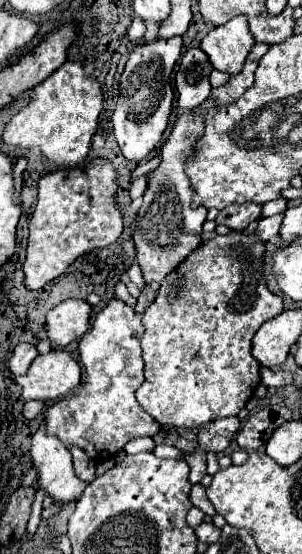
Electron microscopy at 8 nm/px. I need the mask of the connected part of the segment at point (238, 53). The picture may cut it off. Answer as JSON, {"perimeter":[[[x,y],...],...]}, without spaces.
{"perimeter":[[[235,16],[227,24],[213,28],[201,40],[201,50],[209,56],[215,70],[227,74],[239,74],[253,44],[255,38],[249,32],[247,18]]]}

